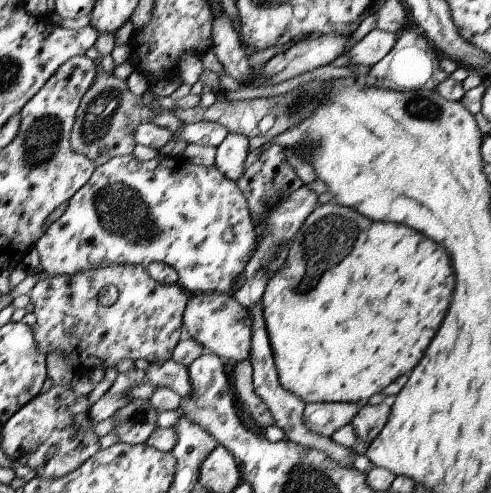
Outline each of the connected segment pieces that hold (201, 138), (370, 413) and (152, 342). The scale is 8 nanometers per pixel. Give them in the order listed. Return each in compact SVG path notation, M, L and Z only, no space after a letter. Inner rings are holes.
M206 120L190 124L182 122L181 127L173 132L173 136L188 143L217 147L228 133L229 131L222 124Z
M387 401L377 405L367 403L360 408L360 412L352 418L351 422L356 431L356 438L370 444L386 426L390 412L390 403Z
M107 266L104 268L89 267L86 272L72 274L72 276L42 275L29 294L31 303L34 304L36 324L33 326L36 348L44 354L58 350L66 358L66 366L73 370L76 376L86 375L94 368L108 370L114 368L120 360L147 360L164 364L172 356L172 350L182 336L182 317L190 294L178 283L160 284L156 282L147 269L142 266ZM104 286L116 286L118 299L110 307L100 305L98 292Z

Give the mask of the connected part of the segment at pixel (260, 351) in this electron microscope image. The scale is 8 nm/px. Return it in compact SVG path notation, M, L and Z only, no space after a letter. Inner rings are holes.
M256 304L254 308L250 308L249 310L249 314L252 316L252 354L250 355L249 360L253 368L252 380L254 392L262 398L262 402L266 404L268 410L272 413L272 416L274 416L275 424L284 430L286 438L290 439L292 442L301 444L306 448L324 452L330 460L334 460L334 462L340 464L342 468L355 468L353 461L357 453L354 451L354 447L346 448L346 446L336 444L331 437L314 434L314 432L310 432L310 430L306 428L304 420L302 420L305 402L302 401L301 398L298 398L294 393L287 391L280 384L262 312L263 308L261 307L261 304Z

